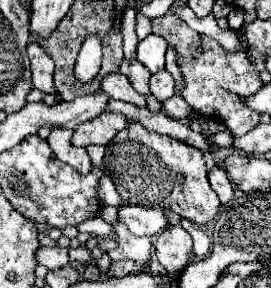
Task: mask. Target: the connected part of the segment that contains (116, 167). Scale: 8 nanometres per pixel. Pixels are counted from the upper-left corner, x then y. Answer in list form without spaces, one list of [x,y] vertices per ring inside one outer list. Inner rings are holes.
[[[128,122],[128,126],[116,134],[116,138],[106,146],[104,166],[108,176],[116,184],[122,200],[140,206],[162,206],[178,210],[182,206],[182,214],[186,210],[186,218],[194,224],[206,226],[220,210],[220,200],[208,184],[208,170],[204,162],[204,154],[194,146],[182,144],[180,140],[158,136],[146,132],[138,122]],[[182,172],[186,182],[178,186],[176,174]]]

